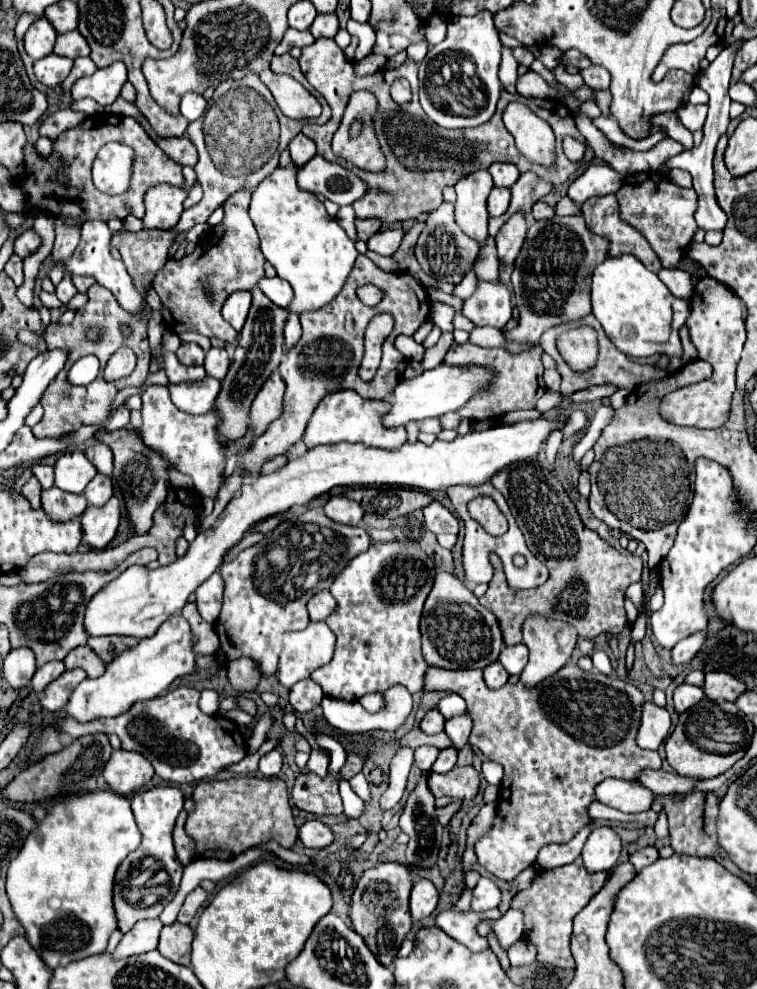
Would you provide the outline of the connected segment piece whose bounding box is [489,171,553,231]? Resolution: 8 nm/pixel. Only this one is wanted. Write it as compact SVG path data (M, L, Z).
M523 173L517 183L511 187L511 203L509 209L495 219L489 219L489 231L499 231L501 225L513 215L513 213L523 213L525 219L531 221L531 207L535 201L539 201L543 195L551 191L551 183L543 183L535 173Z

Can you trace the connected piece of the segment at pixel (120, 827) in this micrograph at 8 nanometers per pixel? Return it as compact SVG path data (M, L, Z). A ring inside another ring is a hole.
M113 791L85 793L55 803L41 825L27 835L19 855L9 865L7 893L13 913L25 929L27 941L49 969L65 967L107 949L107 939L117 929L117 915L113 907L115 871L121 861L139 847L139 843L141 833L135 825L129 797Z

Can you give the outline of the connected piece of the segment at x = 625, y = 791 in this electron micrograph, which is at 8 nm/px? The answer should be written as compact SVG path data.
M605 779L595 787L595 799L623 813L639 813L651 807L653 793L637 781Z

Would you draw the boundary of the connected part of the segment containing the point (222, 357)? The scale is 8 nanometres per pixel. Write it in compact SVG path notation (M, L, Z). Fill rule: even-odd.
M211 347L205 355L205 371L209 377L215 377L215 379L223 379L227 377L227 371L229 371L229 357L227 357L227 351L225 349L215 349Z

